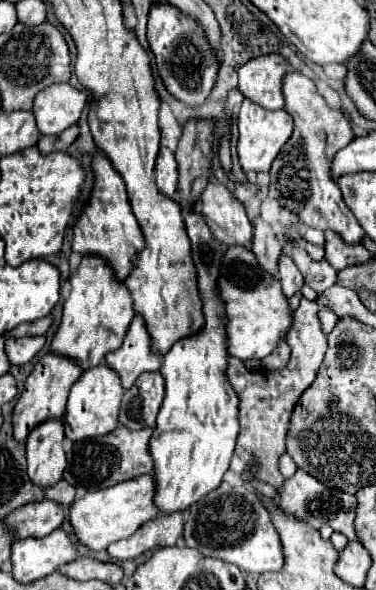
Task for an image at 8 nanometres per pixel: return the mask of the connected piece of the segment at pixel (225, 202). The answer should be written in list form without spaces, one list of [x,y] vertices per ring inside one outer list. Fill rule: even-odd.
[[[207,184],[201,194],[201,210],[213,236],[225,246],[247,246],[253,240],[253,224],[243,204],[223,186]]]

